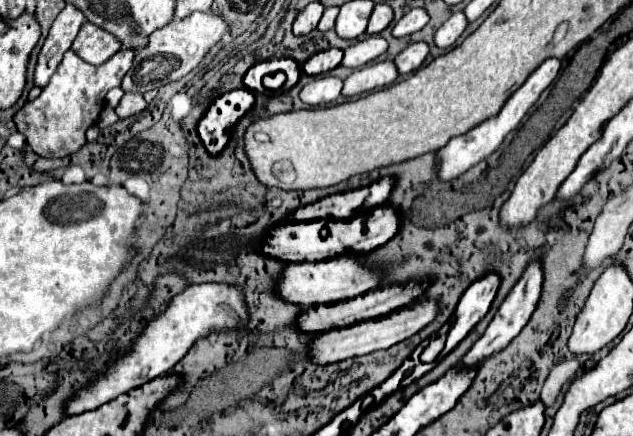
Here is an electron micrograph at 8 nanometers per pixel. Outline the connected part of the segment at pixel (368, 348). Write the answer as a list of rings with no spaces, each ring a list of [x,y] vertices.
[[[421,302],[413,308],[405,308],[399,312],[391,312],[387,316],[381,318],[373,318],[373,320],[365,320],[365,322],[357,322],[345,328],[335,328],[329,330],[325,334],[321,334],[313,344],[311,344],[311,358],[317,364],[329,364],[329,362],[339,362],[345,358],[355,358],[355,356],[363,356],[375,350],[385,350],[391,348],[393,344],[409,338],[411,334],[419,332],[421,328],[425,328],[437,314],[437,304],[435,302]]]

